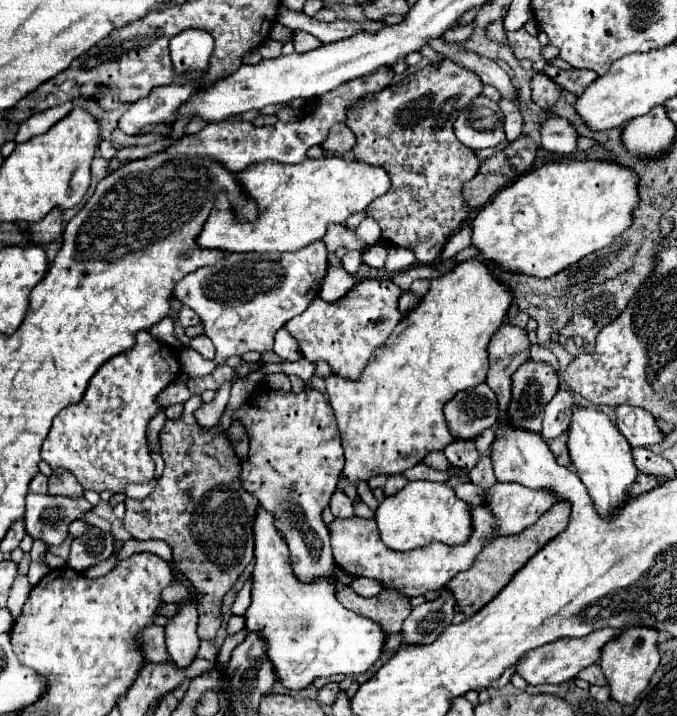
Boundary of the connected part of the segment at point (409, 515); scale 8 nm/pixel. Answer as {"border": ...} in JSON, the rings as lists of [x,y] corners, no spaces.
{"border":[[[408,482],[398,494],[384,498],[376,510],[376,524],[384,544],[398,552],[422,548],[430,542],[462,544],[468,540],[472,528],[468,504],[456,498],[452,488],[438,482]]]}

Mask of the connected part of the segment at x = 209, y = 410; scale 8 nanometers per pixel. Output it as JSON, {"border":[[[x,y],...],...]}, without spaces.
{"border":[[[222,384],[222,386],[218,388],[216,398],[214,398],[210,404],[204,404],[202,408],[198,408],[198,410],[194,412],[194,416],[196,416],[196,420],[198,420],[200,426],[210,428],[210,426],[218,424],[218,420],[220,420],[222,414],[224,414],[228,396],[230,396],[230,386],[232,386],[232,384]]]}

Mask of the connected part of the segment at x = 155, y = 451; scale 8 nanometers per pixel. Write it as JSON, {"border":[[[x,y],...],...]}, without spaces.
{"border":[[[160,410],[160,412],[150,420],[150,424],[148,424],[148,446],[150,446],[150,454],[152,454],[154,462],[156,462],[156,476],[160,476],[162,470],[164,470],[164,462],[162,462],[162,454],[160,454],[160,446],[158,446],[158,434],[160,434],[160,430],[162,430],[164,422],[166,422],[166,416],[164,416],[164,412]]]}

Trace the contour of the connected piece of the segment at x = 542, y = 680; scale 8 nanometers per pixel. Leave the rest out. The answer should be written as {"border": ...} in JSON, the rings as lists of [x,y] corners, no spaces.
{"border":[[[596,630],[588,634],[586,638],[560,638],[558,642],[550,642],[538,650],[530,650],[522,662],[516,666],[516,674],[520,674],[530,686],[540,684],[562,684],[566,680],[572,680],[582,668],[598,662],[600,648],[612,640],[618,634],[618,630]]]}

